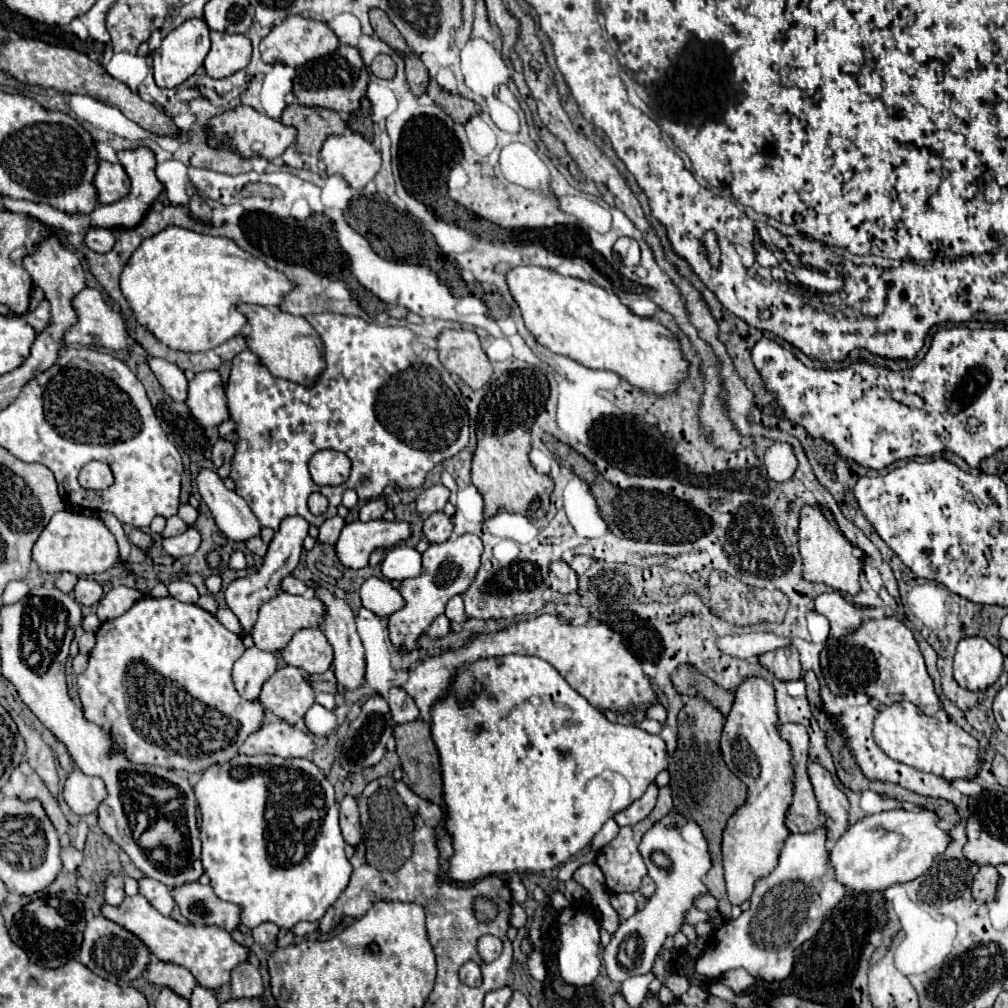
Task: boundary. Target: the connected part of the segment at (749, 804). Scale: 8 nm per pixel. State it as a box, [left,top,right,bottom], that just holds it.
[720,679,792,905]

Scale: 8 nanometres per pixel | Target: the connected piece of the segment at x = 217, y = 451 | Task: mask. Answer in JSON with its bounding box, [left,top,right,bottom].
[212,439,234,467]

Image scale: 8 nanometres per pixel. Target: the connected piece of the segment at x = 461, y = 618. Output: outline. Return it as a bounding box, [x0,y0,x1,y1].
[444,595,466,633]

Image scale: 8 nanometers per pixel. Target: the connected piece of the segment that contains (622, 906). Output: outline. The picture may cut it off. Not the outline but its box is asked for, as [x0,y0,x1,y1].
[610,893,636,919]

